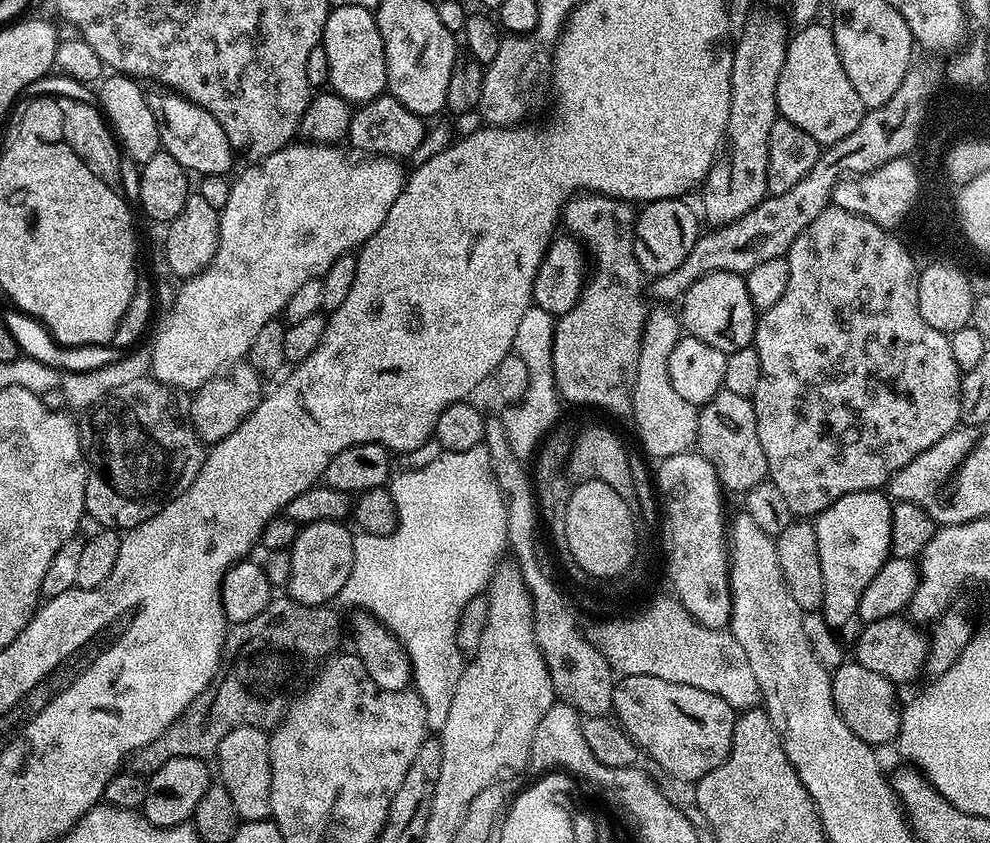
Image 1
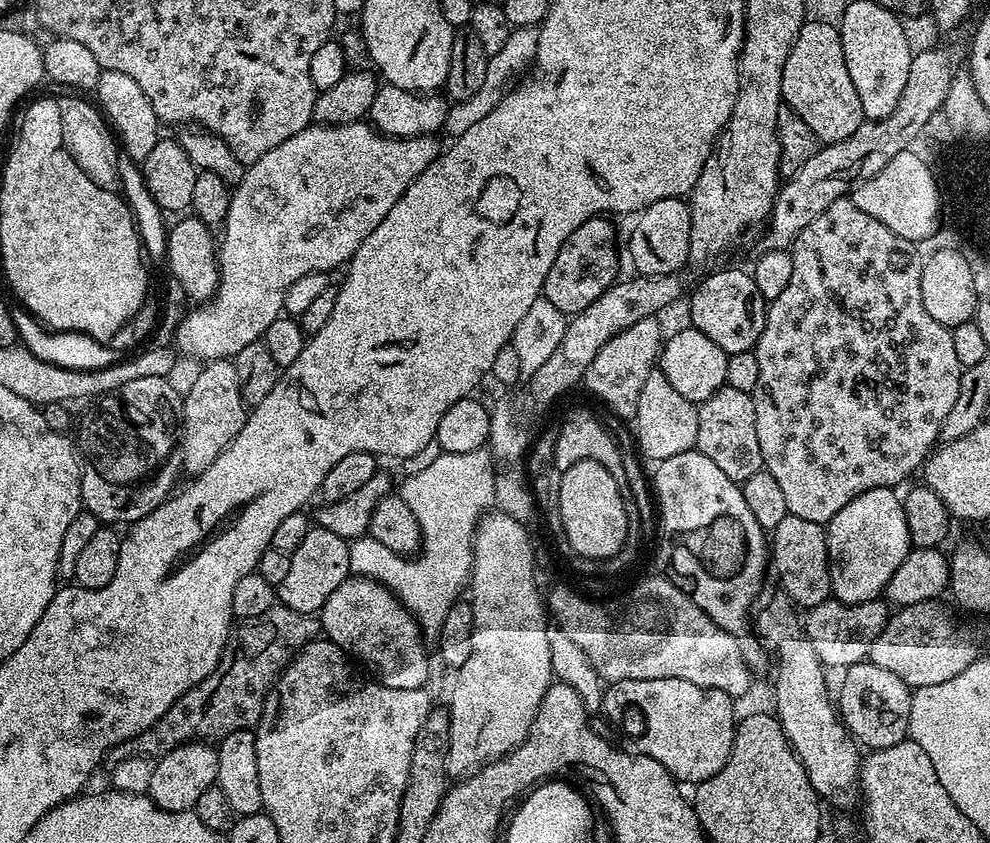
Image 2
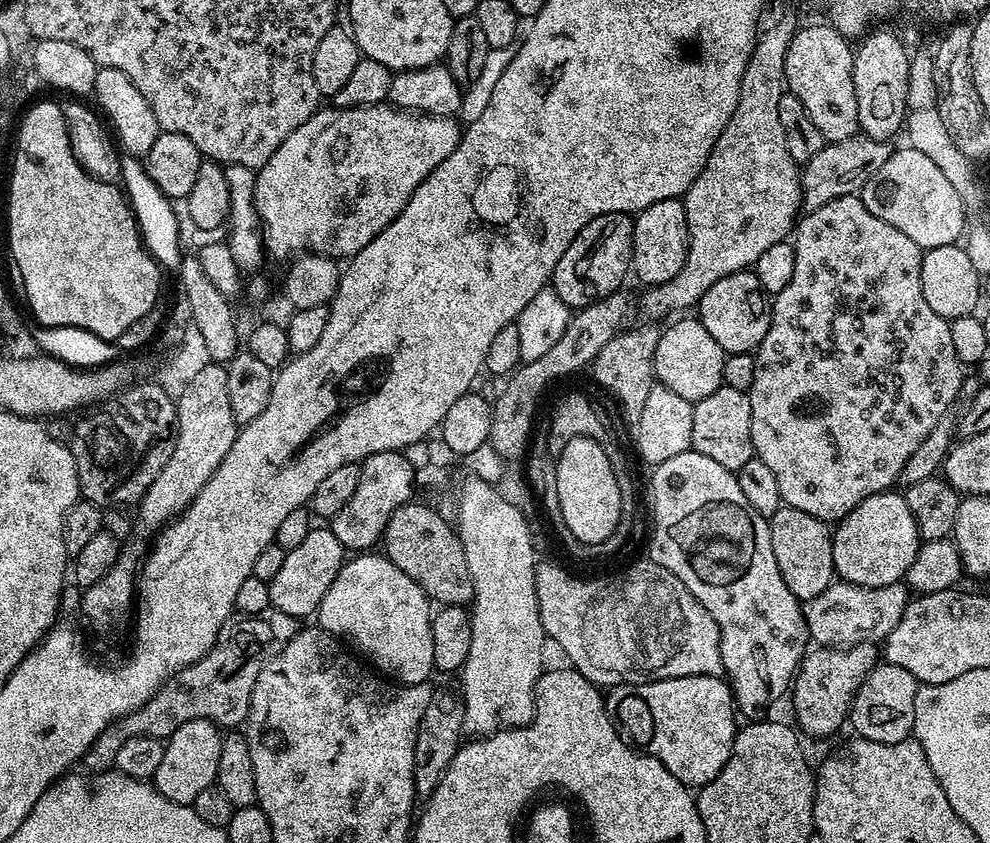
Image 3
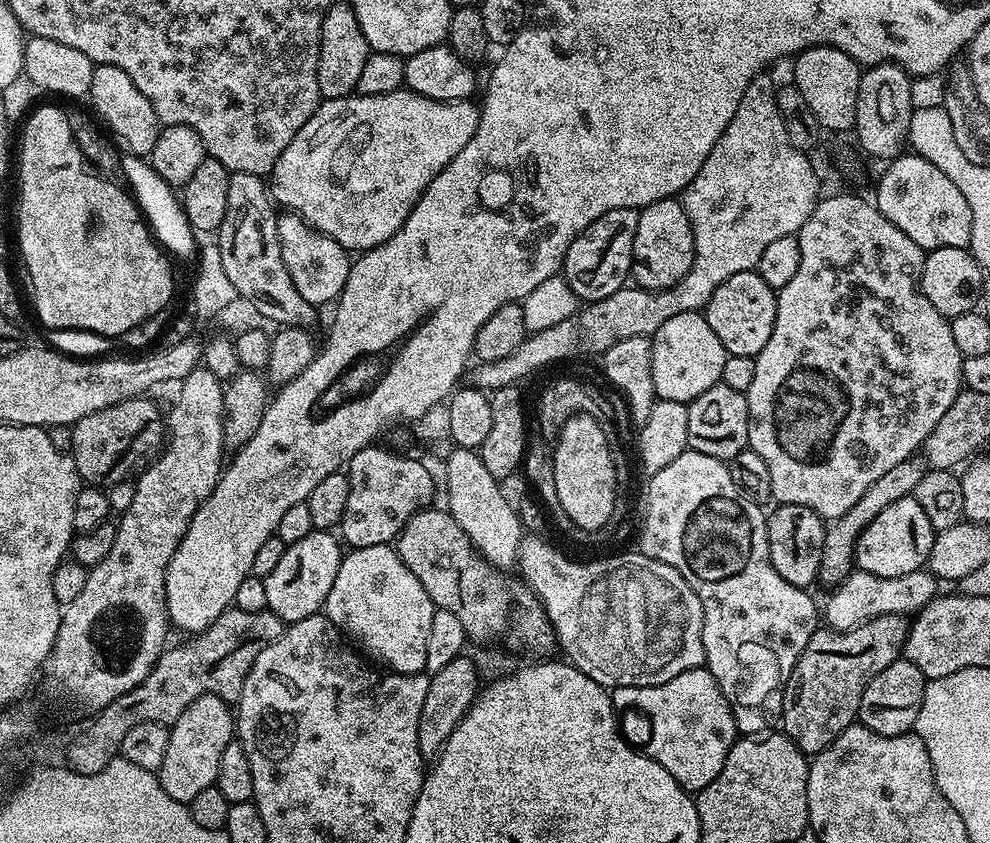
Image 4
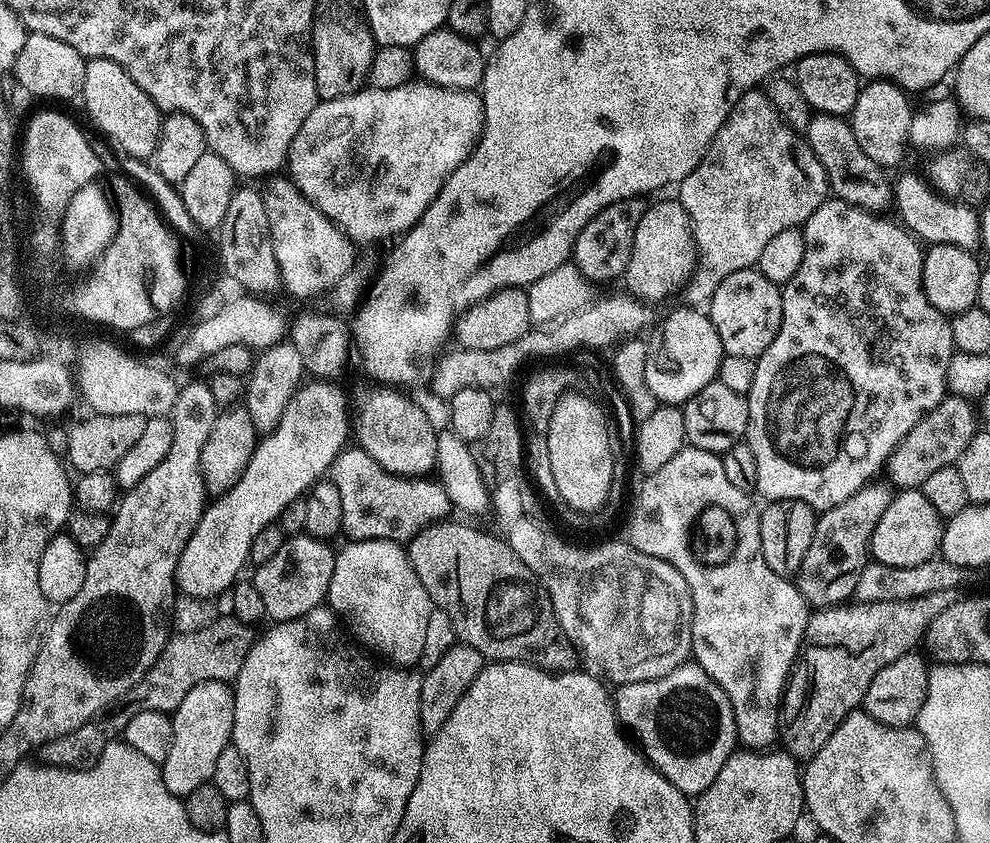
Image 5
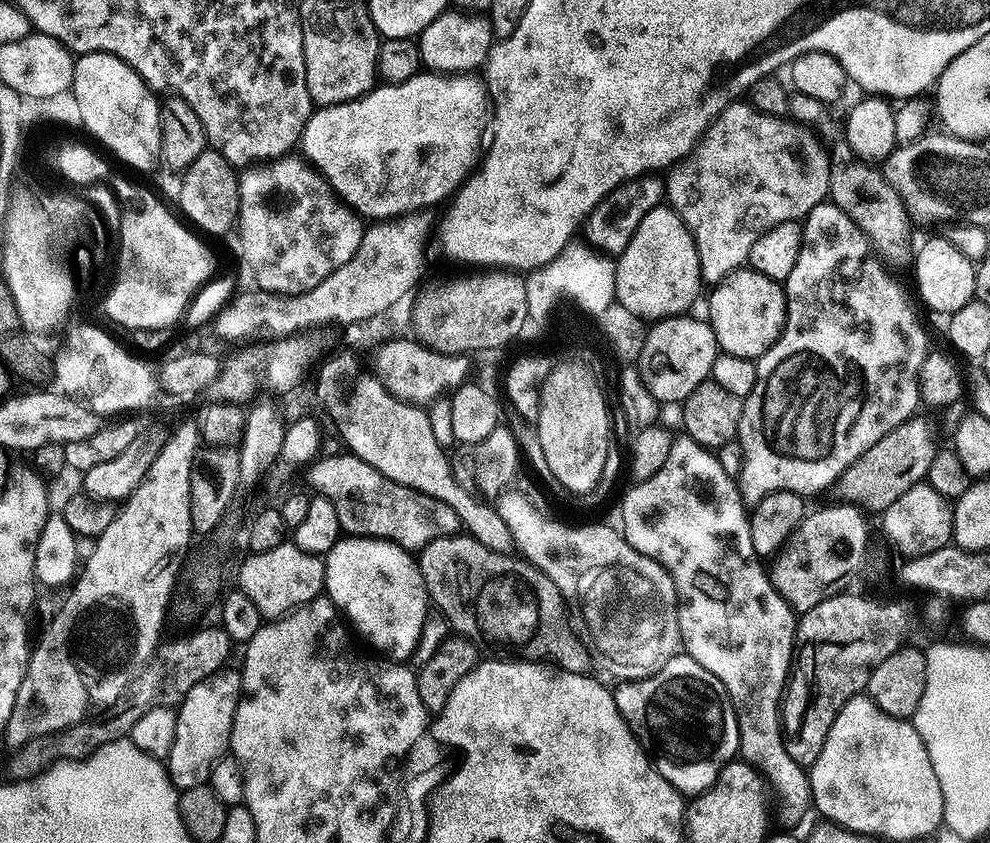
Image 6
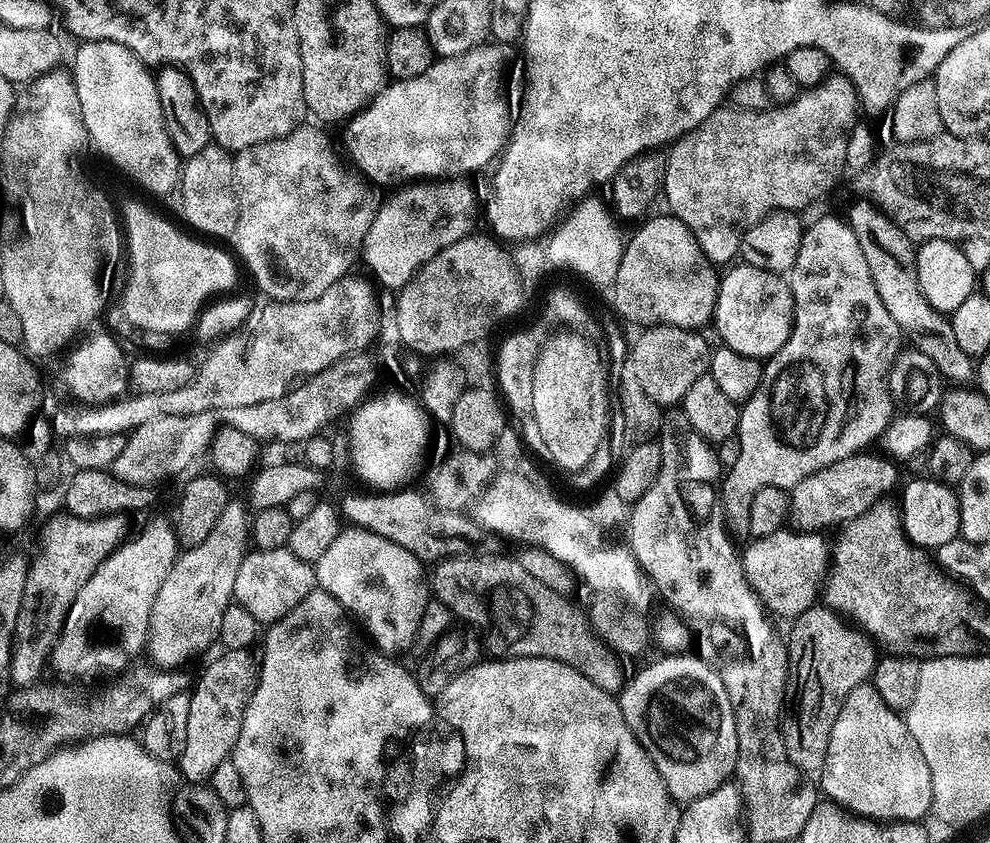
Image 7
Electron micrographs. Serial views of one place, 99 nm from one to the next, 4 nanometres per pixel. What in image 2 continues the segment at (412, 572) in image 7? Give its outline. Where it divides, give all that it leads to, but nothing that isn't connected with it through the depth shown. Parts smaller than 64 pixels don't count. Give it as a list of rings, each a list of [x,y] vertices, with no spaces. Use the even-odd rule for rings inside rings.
[[[349,575],[348,579],[338,586],[338,590],[334,590],[330,598],[326,598],[318,613],[318,619],[323,635],[355,657],[361,665],[369,664],[376,671],[374,676],[379,683],[394,690],[414,690],[429,683],[428,652],[424,649],[426,637],[421,632],[415,616],[401,602],[400,597],[379,580],[371,576]]]

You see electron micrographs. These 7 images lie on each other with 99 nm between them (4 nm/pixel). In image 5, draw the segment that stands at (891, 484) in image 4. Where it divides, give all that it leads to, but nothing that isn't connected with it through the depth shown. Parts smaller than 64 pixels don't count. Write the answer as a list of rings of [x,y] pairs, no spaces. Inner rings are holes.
[[[870,482],[836,507],[825,509],[817,519],[810,550],[796,576],[796,585],[804,600],[816,610],[836,607],[849,601],[857,588],[858,578],[868,563],[875,526],[892,501],[889,485]]]

